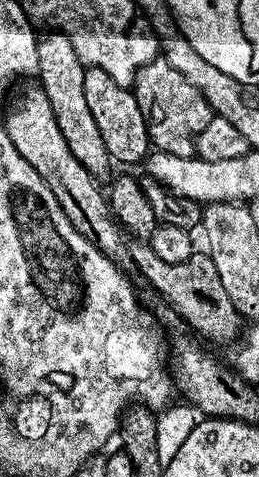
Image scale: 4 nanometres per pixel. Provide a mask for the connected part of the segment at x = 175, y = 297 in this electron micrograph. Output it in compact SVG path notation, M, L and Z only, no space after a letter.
M132 241L129 246L129 260L143 273L144 278L175 308L176 312L197 330L201 335L212 338L215 342L234 343L240 337L241 316L229 300L225 287L221 285L221 275L213 265L211 255L206 252L196 252L189 260L181 264L168 264L161 260L157 252L153 252L150 241Z

